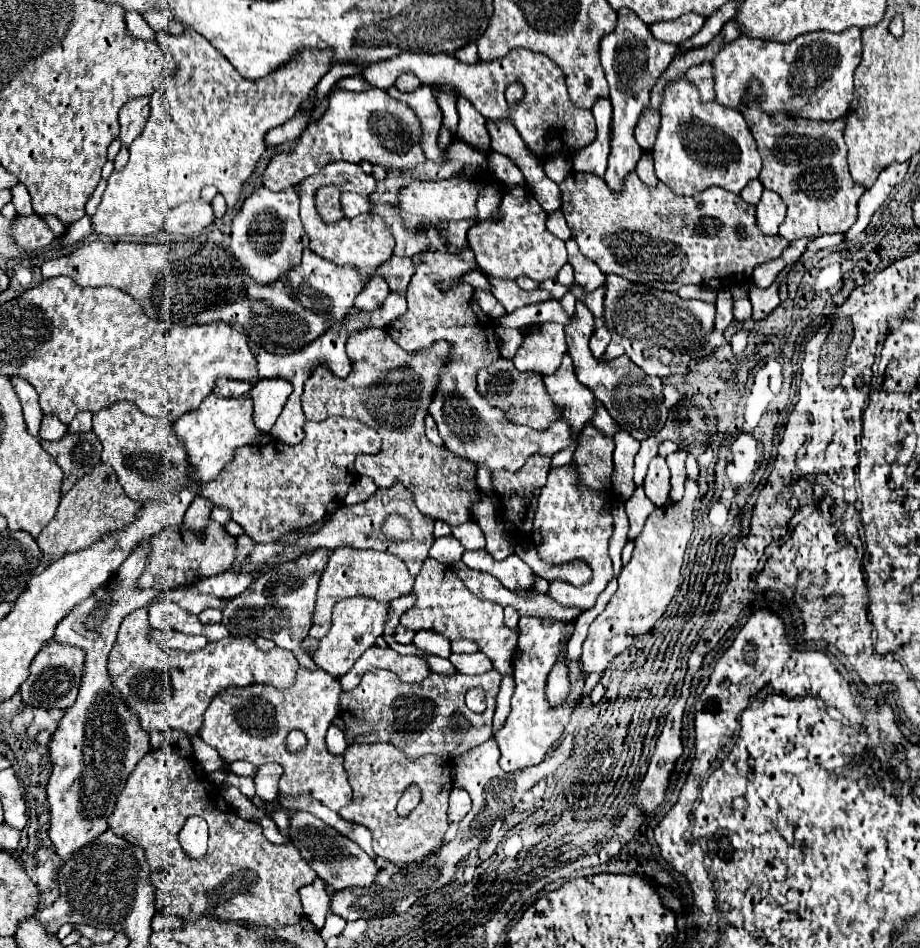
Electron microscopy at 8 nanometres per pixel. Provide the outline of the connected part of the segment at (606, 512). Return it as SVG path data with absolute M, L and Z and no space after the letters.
M571 463L565 467L551 469L545 487L541 489L539 505L535 511L533 533L531 533L535 549L539 557L547 563L557 565L573 559L583 559L593 569L593 579L587 585L583 585L583 589L577 589L571 583L565 583L561 579L549 581L547 595L553 601L557 601L563 607L571 607L571 605L575 605L577 609L593 607L599 593L613 579L611 559L607 555L607 543L609 543L611 531L613 531L613 517L611 517L611 505L607 495L591 493L591 489L583 489L583 485L577 481L573 473Z

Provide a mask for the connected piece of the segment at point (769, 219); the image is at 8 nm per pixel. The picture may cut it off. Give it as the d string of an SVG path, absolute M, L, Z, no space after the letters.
M765 189L757 205L757 227L763 235L779 235L779 225L785 219L785 203L775 193Z

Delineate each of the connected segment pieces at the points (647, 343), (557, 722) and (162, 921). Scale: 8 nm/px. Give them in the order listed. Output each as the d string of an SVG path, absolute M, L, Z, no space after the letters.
M607 275L607 293L605 293L605 325L611 331L613 339L611 345L607 349L601 361L610 361L619 357L619 355L629 355L631 361L645 372L648 377L657 376L664 378L670 374L669 366L657 362L654 358L645 358L643 349L653 347L653 345L661 345L669 351L679 351L683 355L689 355L693 359L703 359L707 355L711 355L711 347L707 345L707 337L713 331L713 317L715 317L715 305L703 303L703 301L689 301L689 299L681 299L677 293L663 293L663 297L657 297L657 293L649 293L647 285L639 285L639 283L631 283L623 277L617 275Z
M521 617L519 629L521 629L521 633L519 633L519 657L513 661L515 693L511 699L511 713L509 713L507 721L501 725L501 729L493 735L493 739L499 745L499 751L501 751L499 765L505 773L513 773L513 771L541 763L543 757L561 741L563 729L569 721L569 715L571 715L575 703L583 695L583 689L577 685L577 675L581 673L581 665L575 661L569 661L569 659L567 659L567 665L569 665L569 675L571 675L573 687L571 687L571 695L567 697L567 701L561 707L551 707L543 695L545 677L551 671L551 667L559 655L559 641L565 635L573 633L573 625L561 623L555 619Z
M155 913L153 915L153 923L151 923L153 931L161 931L161 929L179 929L181 927L181 919L175 915L163 915L163 913Z

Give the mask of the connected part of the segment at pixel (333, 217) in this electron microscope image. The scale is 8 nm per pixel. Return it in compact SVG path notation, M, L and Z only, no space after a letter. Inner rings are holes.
M321 187L315 193L315 209L317 209L317 215L325 223L335 223L335 221L343 219L339 195L341 195L341 191L335 187Z

